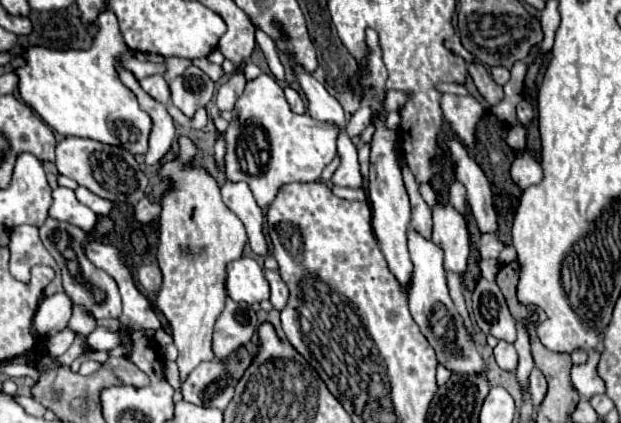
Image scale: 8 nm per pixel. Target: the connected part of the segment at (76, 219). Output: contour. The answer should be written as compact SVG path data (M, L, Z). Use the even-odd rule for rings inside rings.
M58 187L52 193L52 197L54 197L54 203L50 207L50 217L58 219L58 221L68 221L80 229L92 229L94 227L94 223L98 219L96 213L90 207L82 205L76 199L72 189Z

